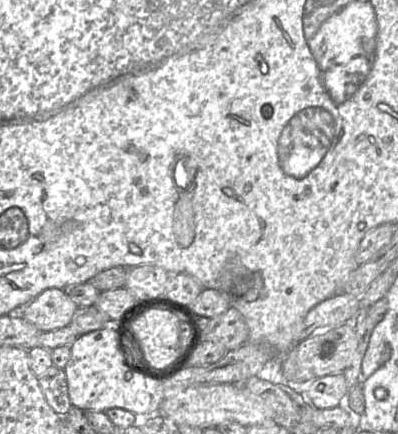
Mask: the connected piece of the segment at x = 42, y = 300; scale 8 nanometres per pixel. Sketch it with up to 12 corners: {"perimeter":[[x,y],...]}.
{"perimeter":[[49,288],[18,314],[41,332],[67,327],[78,308]]}

